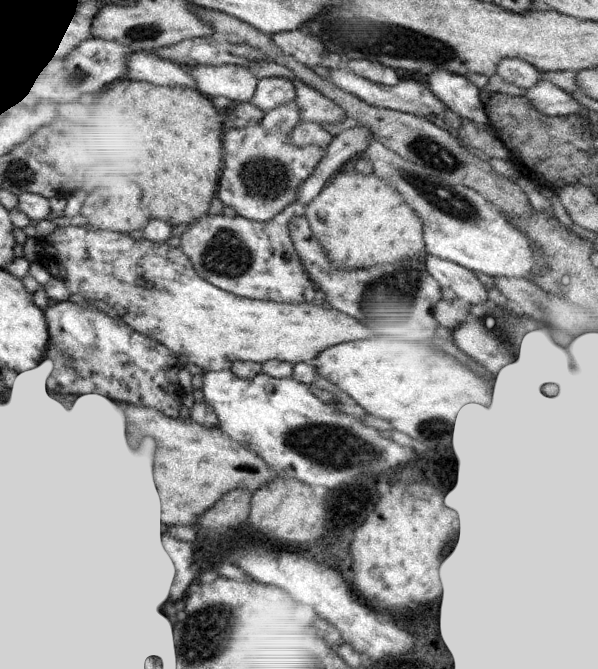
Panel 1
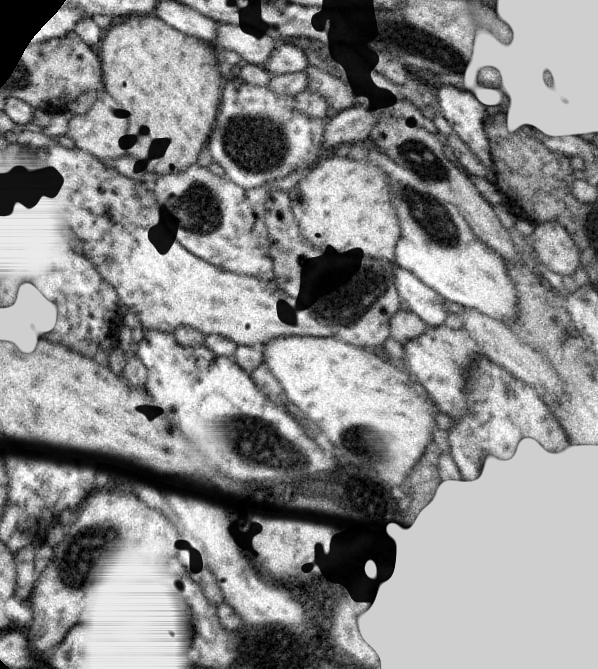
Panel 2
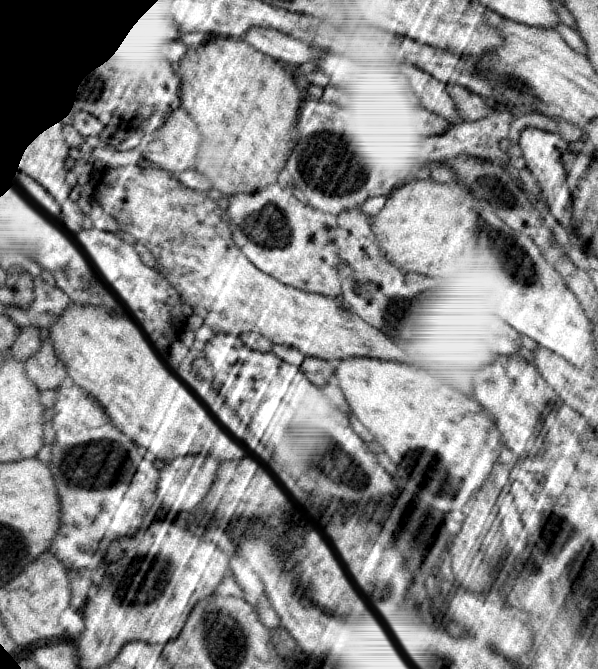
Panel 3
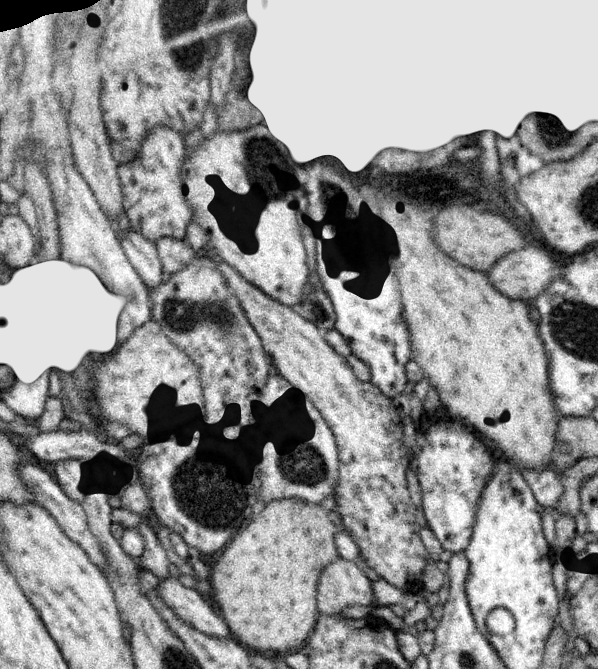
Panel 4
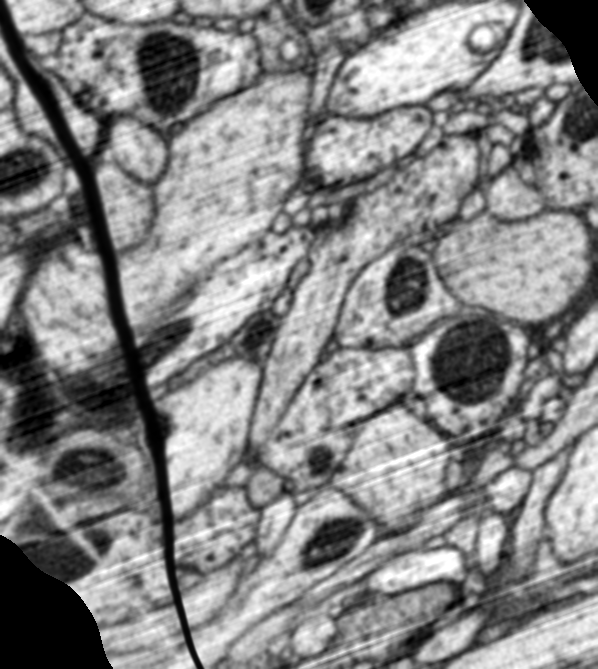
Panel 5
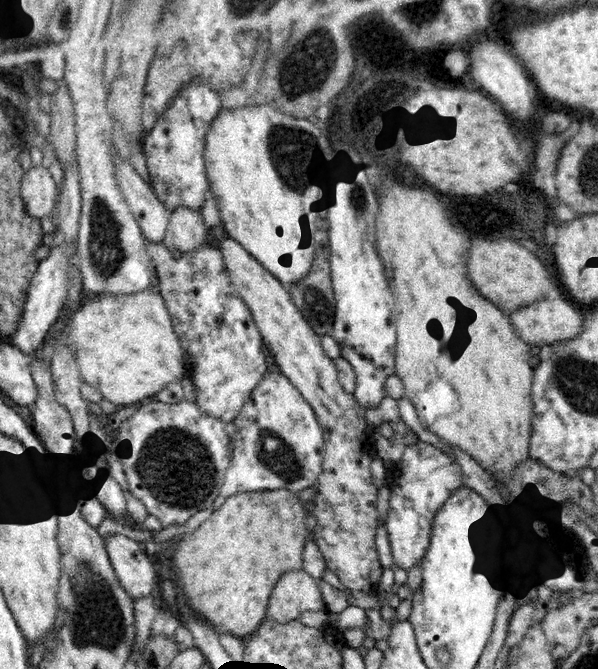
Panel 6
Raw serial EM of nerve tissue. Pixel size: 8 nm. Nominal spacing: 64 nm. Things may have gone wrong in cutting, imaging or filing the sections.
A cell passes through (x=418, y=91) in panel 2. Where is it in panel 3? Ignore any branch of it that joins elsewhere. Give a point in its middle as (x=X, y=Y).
(x=432, y=96)

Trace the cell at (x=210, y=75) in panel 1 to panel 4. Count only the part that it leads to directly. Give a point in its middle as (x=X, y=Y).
(x=155, y=558)

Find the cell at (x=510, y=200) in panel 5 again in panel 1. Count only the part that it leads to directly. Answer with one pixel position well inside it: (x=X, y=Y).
(x=115, y=205)

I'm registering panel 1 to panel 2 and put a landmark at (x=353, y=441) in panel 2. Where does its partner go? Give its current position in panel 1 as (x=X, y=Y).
(x=432, y=433)

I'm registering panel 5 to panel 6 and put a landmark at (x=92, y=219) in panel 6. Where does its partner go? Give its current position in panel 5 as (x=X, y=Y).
(x=307, y=574)

